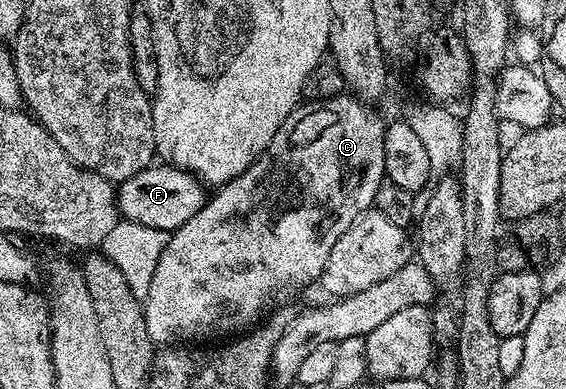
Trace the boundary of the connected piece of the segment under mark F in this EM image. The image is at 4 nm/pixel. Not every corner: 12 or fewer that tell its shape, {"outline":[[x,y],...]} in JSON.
{"outline":[[151,165],[117,184],[118,214],[167,233],[208,198],[197,175]]}

